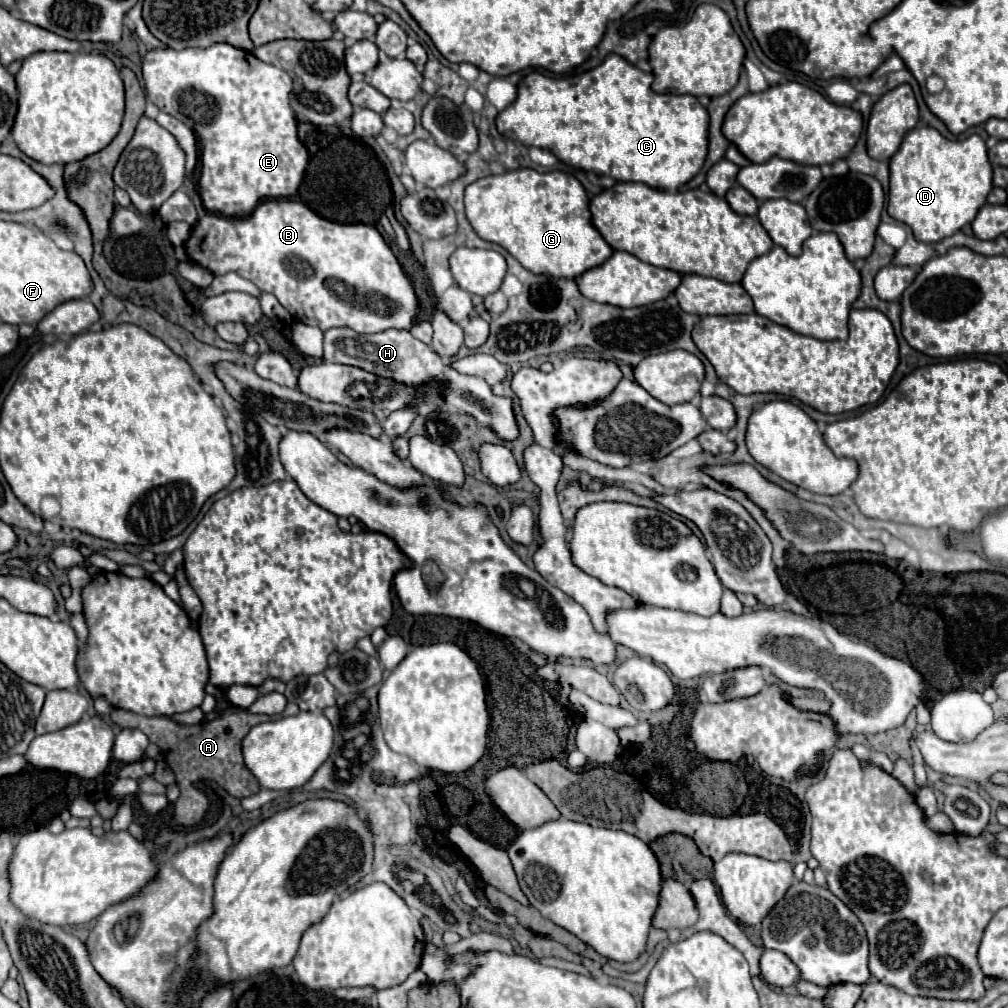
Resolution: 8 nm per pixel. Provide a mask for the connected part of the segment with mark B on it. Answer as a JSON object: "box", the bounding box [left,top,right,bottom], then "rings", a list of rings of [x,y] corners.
{"box":[186,199,418,333],"rings":[[[280,199],[260,203],[250,217],[228,219],[204,215],[192,227],[186,241],[188,257],[212,275],[238,273],[260,291],[270,293],[300,323],[328,331],[332,327],[352,327],[358,333],[376,333],[390,327],[410,329],[418,311],[414,289],[382,235],[364,223],[332,223],[312,213],[304,203]]]}

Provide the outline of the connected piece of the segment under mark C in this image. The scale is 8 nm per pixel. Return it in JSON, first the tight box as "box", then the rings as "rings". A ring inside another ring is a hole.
{"box":[496,53,708,191],"rings":[[[614,53],[608,55],[604,59],[604,63],[600,63],[596,69],[586,71],[586,73],[576,75],[576,77],[546,77],[546,75],[542,75],[538,71],[532,71],[532,73],[528,73],[520,81],[518,97],[514,99],[514,103],[510,107],[506,107],[502,113],[498,113],[498,117],[496,117],[496,129],[502,135],[510,137],[512,141],[520,141],[526,147],[548,149],[552,155],[556,155],[562,163],[566,163],[570,167],[584,169],[584,171],[594,171],[594,173],[602,173],[602,175],[610,175],[616,181],[640,181],[640,183],[646,183],[646,185],[656,187],[656,189],[662,189],[662,191],[676,191],[678,187],[682,187],[684,183],[688,183],[702,169],[702,163],[704,163],[706,153],[708,153],[708,111],[692,95],[672,95],[672,93],[660,95],[660,93],[654,93],[650,89],[652,79],[654,79],[652,73],[640,71],[638,67],[634,67],[632,63],[628,63],[626,59],[622,59],[620,55],[614,55]]]}

